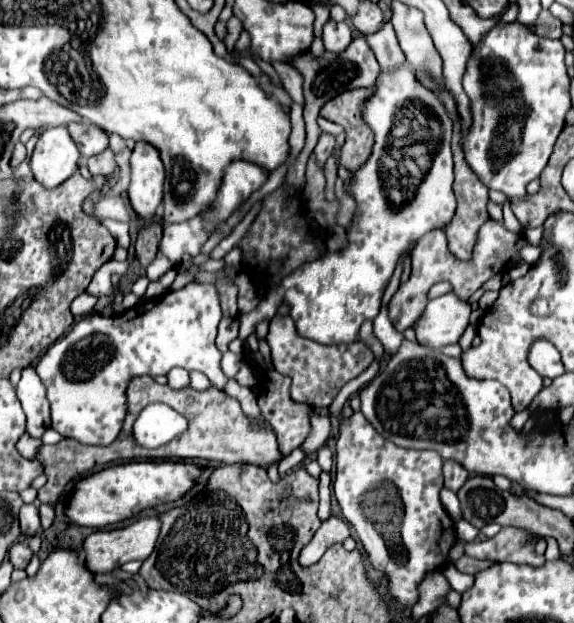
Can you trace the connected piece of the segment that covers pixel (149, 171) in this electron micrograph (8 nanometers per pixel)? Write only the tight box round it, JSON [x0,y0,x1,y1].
[128,140,164,216]

